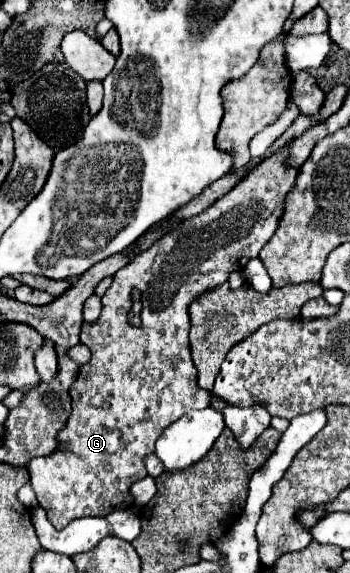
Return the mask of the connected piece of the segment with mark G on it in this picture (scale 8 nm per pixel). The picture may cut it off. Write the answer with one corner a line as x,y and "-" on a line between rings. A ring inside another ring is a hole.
287,143
281,151
269,155
269,157
265,157
261,163
257,163
257,165
247,173
247,177
243,177
227,195
223,195
219,201
215,201
213,205
209,205
203,213
199,213
199,215
195,215
195,217
191,217
191,219
179,223
177,229
171,229
167,235
163,235
161,239
157,239
157,241
151,245
151,249
145,249
145,251
137,253
137,255
133,257
133,261
131,261
127,267
123,267
119,273
113,275
113,285
111,285
111,287
107,289
107,293
101,297
103,309
101,309
99,319
93,321
93,323
83,321
83,327
81,327
81,343
89,347
91,359
89,359
89,363
81,365
79,375
77,375
75,383
73,383
71,389
69,389
69,395
71,395
71,399
73,399
73,411
71,411
71,417
69,417
65,429
59,431
61,449
57,449
55,455
51,455
51,457
37,457
37,459
31,461
31,465
29,465
29,477
31,477
33,491
35,491
35,495
37,495
37,501
39,501
39,505
47,511
47,519
51,521
51,525
53,525
55,529
63,529
67,523
71,523
73,519
79,519
79,517
87,517
87,515
95,515
95,517
99,515
99,517
103,517
103,515
107,515
107,513
123,511
123,509
133,507
131,485
133,485
135,481
147,477
147,469
145,469
143,459
145,459
145,455
155,453
155,441
159,439
159,435
161,435
171,423
175,423
179,417
183,417
183,413
193,411
193,409
205,409
205,407
209,407
209,393
203,391
203,389
199,389
199,385
197,385
197,369
195,369
195,365
193,365
193,361
191,361
191,351
189,351
189,303
191,303
197,295
201,295
201,293
205,293
205,291
209,291
209,289
213,289
213,287
225,283
231,271
243,269
243,267
247,265
249,259
253,259
253,257
259,255
259,251
263,249
263,245
265,245
265,243
273,237
273,233
277,231
281,213
283,213
283,209
285,209
285,197
287,197
287,193
295,187
295,177
297,177
297,173
299,173
299,169
287,165
287,155
289,155
289,143

